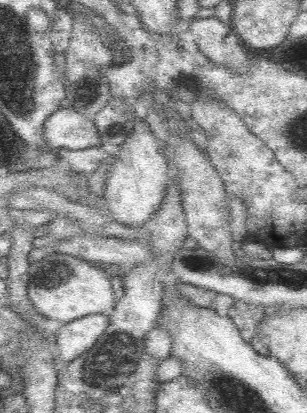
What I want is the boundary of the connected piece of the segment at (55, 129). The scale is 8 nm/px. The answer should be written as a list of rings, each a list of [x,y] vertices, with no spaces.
[[[58,108],[52,118],[46,120],[44,138],[52,154],[58,154],[58,150],[86,150],[102,144],[94,120],[86,120],[72,108]]]

